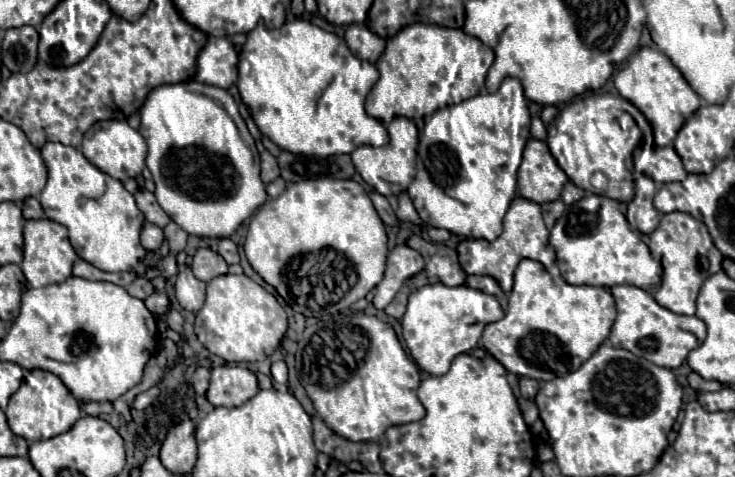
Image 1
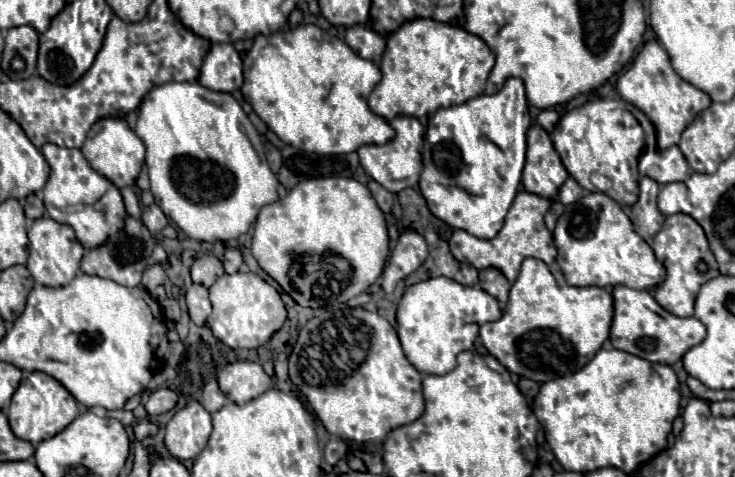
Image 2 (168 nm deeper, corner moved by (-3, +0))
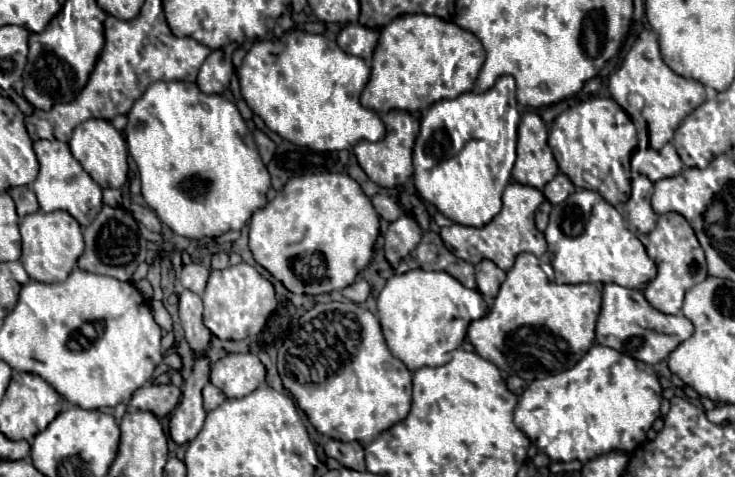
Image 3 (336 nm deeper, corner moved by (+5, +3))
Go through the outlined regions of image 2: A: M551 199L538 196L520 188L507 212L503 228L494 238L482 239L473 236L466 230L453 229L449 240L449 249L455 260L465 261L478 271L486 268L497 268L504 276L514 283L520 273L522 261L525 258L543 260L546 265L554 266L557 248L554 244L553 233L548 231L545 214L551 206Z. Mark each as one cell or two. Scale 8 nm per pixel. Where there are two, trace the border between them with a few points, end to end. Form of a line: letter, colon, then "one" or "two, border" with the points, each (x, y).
A: one

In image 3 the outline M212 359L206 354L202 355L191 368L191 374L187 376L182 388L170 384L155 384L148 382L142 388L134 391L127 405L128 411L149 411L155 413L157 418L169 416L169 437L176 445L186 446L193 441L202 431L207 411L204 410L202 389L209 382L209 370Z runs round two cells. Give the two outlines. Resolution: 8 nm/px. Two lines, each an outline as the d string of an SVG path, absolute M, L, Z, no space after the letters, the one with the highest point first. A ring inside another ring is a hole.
M202 355L191 368L182 386L178 406L169 415L169 437L176 445L186 446L202 431L207 411L204 410L202 389L209 382L212 359Z
M148 382L134 391L127 405L128 411L149 411L157 418L171 415L181 399L182 388L170 384Z

